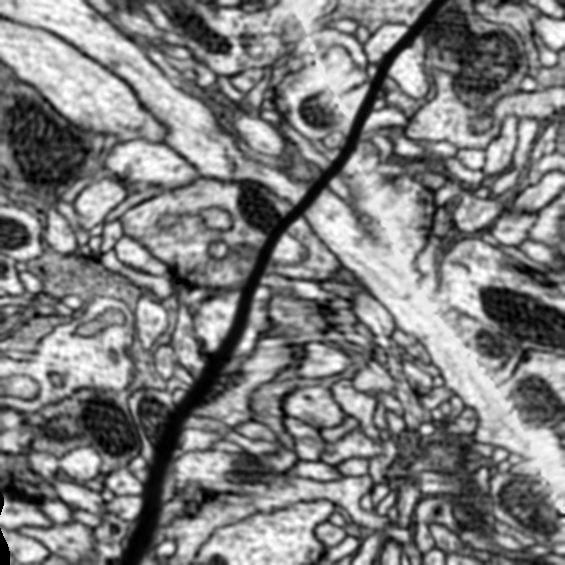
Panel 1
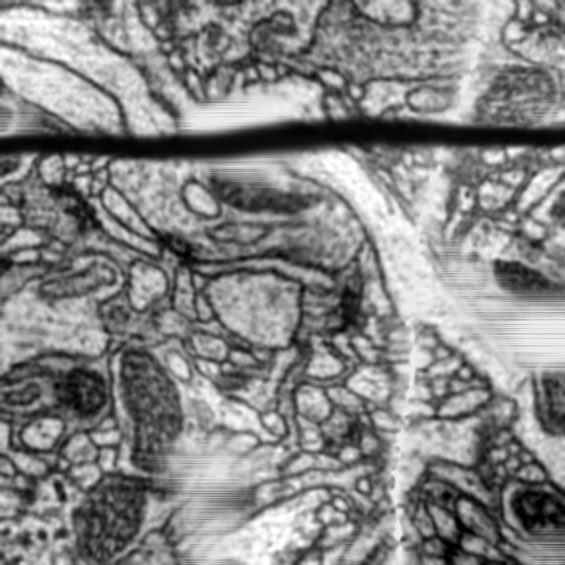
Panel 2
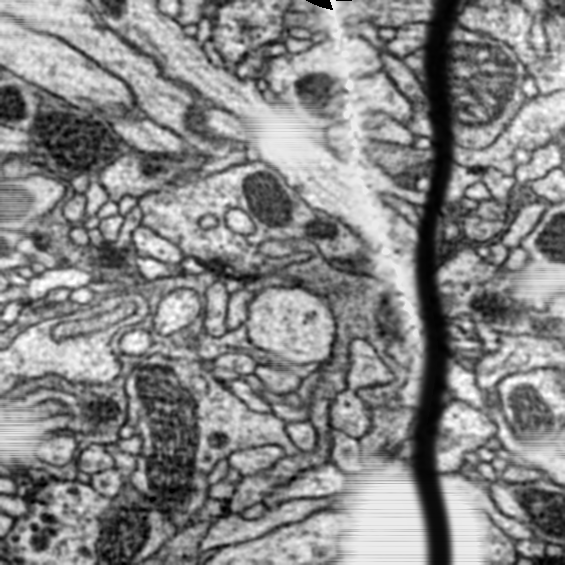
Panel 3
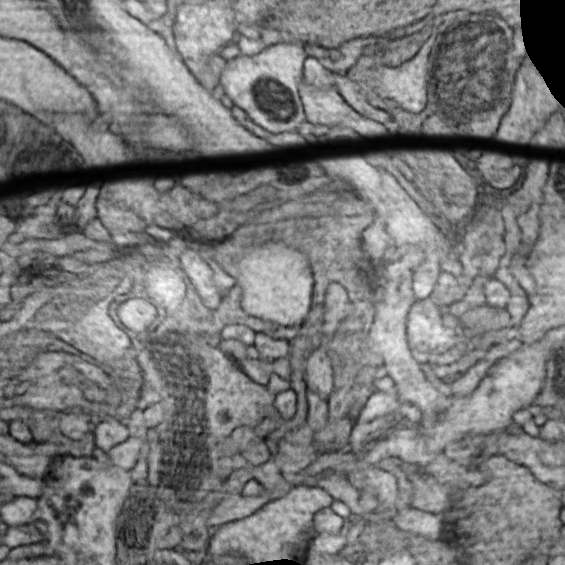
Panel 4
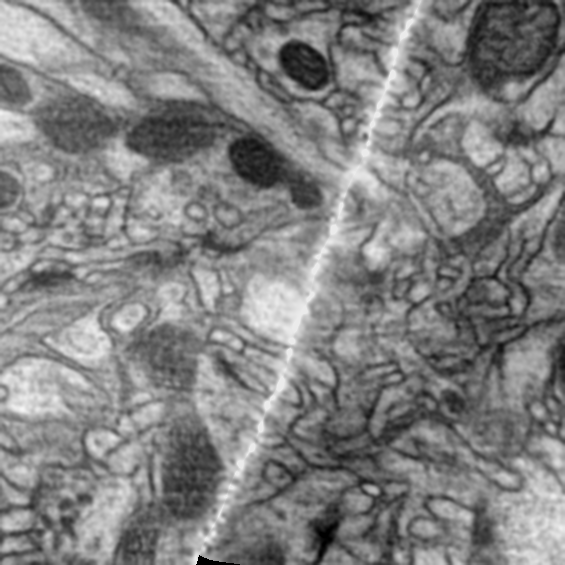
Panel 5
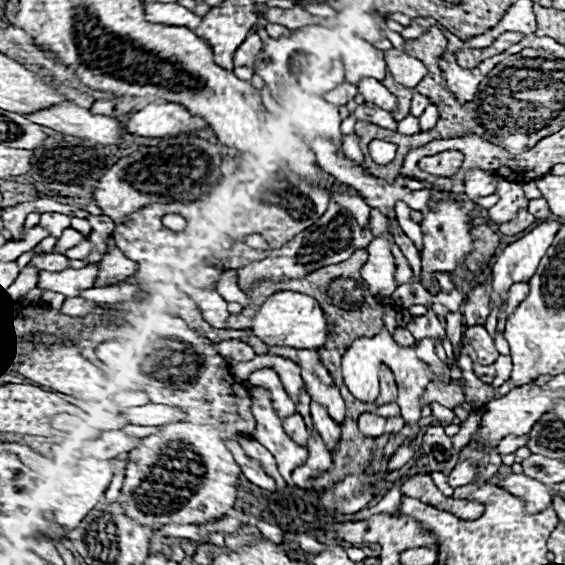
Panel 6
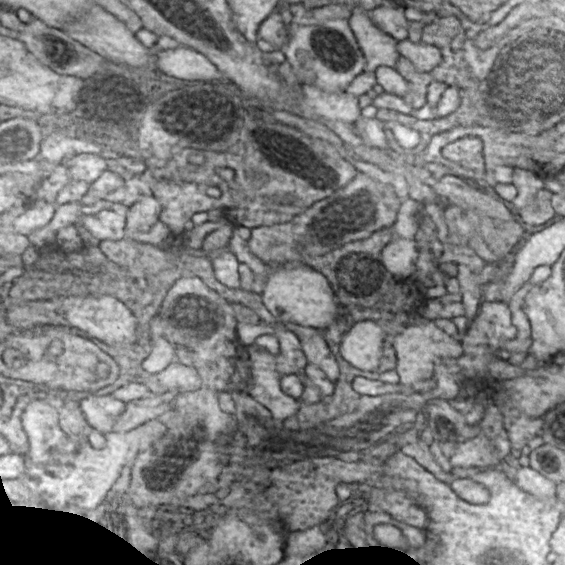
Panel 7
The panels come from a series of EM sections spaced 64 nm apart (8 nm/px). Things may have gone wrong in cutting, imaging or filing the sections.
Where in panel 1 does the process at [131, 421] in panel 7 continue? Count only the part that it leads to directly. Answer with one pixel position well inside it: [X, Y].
[127, 508]

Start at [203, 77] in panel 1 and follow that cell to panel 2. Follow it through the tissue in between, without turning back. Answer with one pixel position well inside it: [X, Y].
[176, 59]

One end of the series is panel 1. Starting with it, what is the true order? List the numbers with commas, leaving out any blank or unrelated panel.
1, 2, 3, 4, 5, 6, 7

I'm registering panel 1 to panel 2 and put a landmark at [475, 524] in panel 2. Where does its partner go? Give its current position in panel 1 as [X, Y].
[469, 522]

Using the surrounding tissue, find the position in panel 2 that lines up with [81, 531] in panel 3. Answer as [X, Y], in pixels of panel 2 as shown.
[65, 528]

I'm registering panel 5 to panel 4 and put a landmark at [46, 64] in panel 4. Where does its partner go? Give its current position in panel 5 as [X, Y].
[54, 32]

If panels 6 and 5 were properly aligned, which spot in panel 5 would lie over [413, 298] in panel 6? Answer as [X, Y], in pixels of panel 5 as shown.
[415, 267]

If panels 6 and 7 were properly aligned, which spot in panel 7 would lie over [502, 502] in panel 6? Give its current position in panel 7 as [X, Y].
[505, 495]

